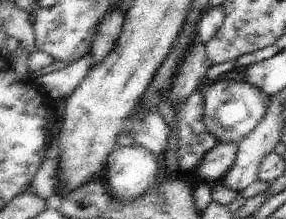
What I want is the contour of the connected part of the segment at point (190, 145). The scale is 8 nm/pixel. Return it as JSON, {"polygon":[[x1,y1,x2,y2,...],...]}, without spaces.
{"polygon":[[199,89,193,97,183,105,178,122,179,171,194,172,203,163,205,155,213,151,219,143,219,137,209,133,205,123,205,89]]}

